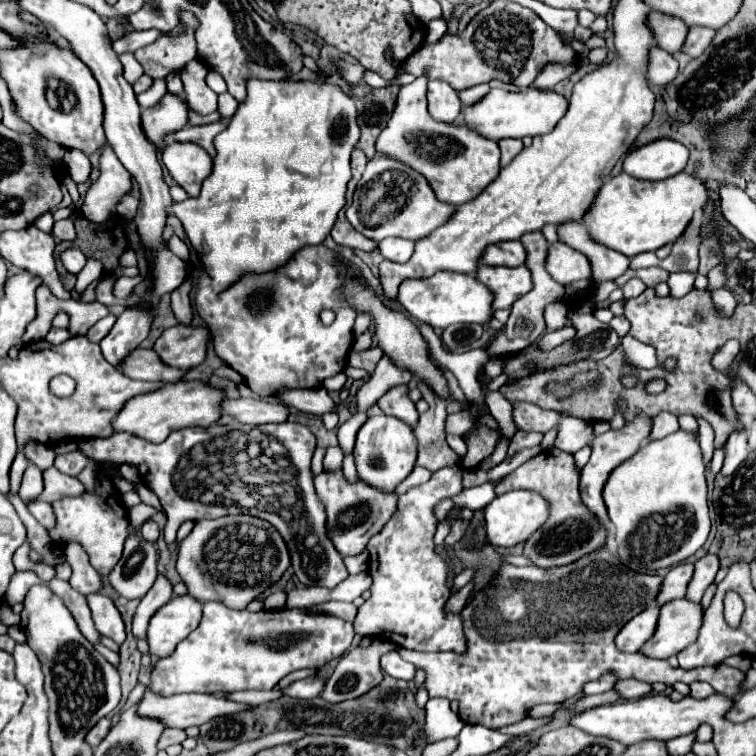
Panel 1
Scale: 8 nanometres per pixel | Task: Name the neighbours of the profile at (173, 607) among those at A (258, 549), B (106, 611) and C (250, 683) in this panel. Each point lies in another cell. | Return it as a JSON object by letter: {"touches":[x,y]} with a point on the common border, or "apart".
{"A":{"touches":[195,598]},"B":"apart","C":{"touches":[185,636]}}

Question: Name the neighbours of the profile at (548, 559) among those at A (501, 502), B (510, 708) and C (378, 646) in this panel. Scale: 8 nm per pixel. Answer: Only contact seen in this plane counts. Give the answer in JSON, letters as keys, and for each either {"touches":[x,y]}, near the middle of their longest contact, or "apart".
{"A":{"touches":[538,494]},"B":{"touches":[570,563]},"C":"apart"}

